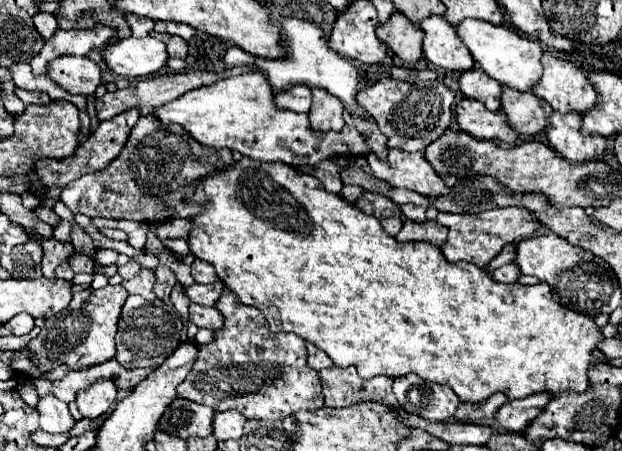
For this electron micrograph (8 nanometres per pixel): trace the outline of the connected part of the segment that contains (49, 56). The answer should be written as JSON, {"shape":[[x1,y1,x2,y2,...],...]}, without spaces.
{"shape":[[97,27,95,31,55,31,53,37,45,41,43,49,29,61,31,67,33,67,33,75,45,75,45,71,49,69,49,63,53,59,57,59,57,57,63,57,63,55,87,55,91,49,101,47,111,35,113,35,111,27]]}

